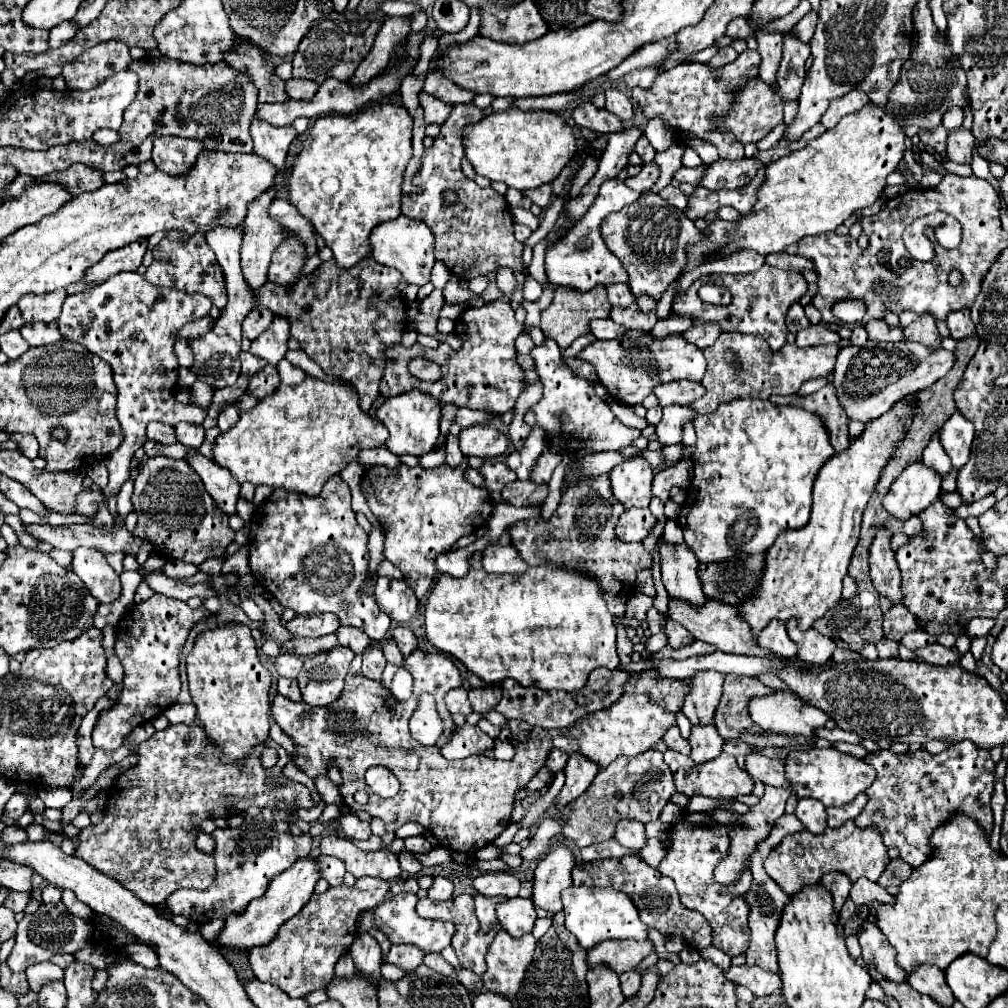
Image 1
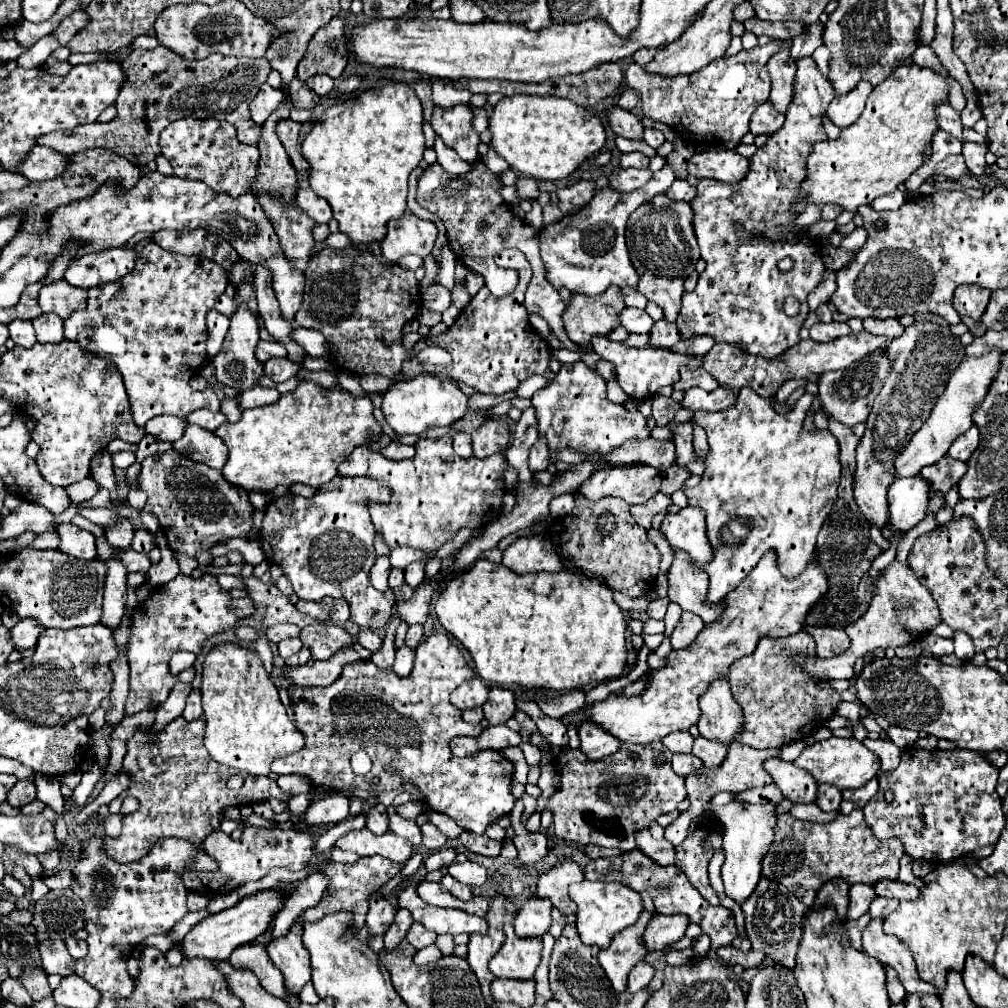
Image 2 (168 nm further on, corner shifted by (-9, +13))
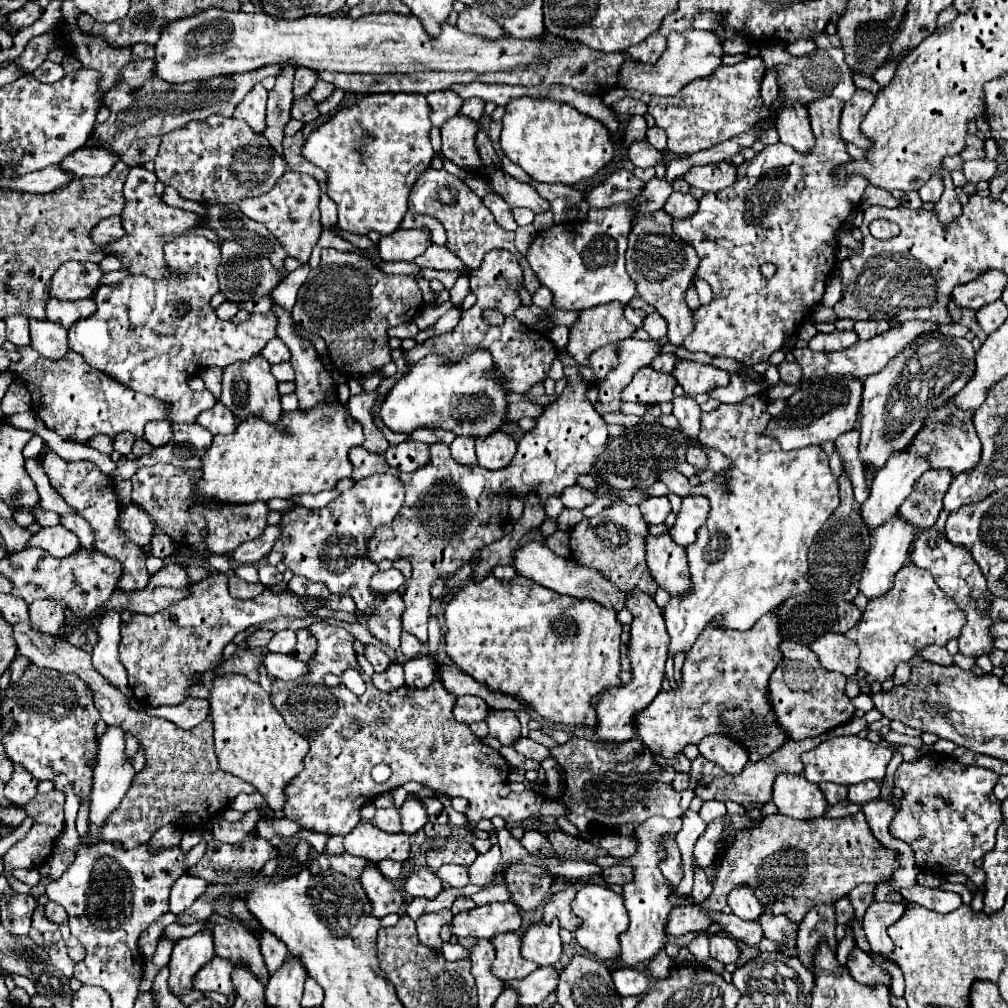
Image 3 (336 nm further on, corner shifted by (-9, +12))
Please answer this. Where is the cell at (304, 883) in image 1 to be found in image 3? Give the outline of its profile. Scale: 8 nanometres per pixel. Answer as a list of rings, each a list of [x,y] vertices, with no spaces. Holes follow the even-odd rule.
[[[201,930],[191,938],[181,938],[175,942],[171,962],[169,962],[169,990],[175,996],[189,994],[193,988],[195,974],[205,962],[213,958],[213,938],[209,930]]]

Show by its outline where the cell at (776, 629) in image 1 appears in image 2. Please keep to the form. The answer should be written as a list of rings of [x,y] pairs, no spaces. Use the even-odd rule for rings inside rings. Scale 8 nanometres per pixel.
[[[807,631],[779,639],[763,637],[751,653],[753,663],[749,663],[747,657],[733,663],[729,683],[745,717],[743,731],[735,737],[735,741],[755,749],[781,747],[785,743],[805,739],[815,729],[825,727],[825,723],[833,717],[837,703],[841,701],[839,693],[833,689],[817,689],[815,679],[807,677],[807,673],[793,663],[793,657],[797,655],[815,655],[815,641]]]

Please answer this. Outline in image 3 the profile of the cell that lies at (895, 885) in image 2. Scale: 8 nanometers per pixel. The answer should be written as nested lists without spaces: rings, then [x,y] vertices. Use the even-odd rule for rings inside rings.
[[[911,886],[911,888],[903,888],[899,892],[907,902],[917,902],[917,904],[931,908],[935,912],[941,912],[941,914],[953,912],[961,906],[961,896],[957,892],[947,892],[947,890],[941,890],[941,888]]]

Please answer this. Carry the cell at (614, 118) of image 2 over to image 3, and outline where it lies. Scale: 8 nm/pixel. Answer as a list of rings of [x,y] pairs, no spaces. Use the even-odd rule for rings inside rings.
[[[633,142],[629,148],[629,158],[639,168],[653,168],[657,164],[665,164],[663,154],[651,148],[647,142]]]

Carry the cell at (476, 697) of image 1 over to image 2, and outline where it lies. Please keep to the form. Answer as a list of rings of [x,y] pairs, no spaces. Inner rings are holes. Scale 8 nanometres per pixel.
[[[491,687],[483,713],[491,725],[505,725],[505,721],[515,713],[515,693],[505,687]]]

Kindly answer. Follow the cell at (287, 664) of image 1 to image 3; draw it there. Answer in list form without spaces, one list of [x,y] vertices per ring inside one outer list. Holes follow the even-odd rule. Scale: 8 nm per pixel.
[[[279,630],[273,634],[273,638],[269,640],[267,648],[271,652],[281,652],[281,654],[291,654],[295,646],[295,632],[293,630]]]

